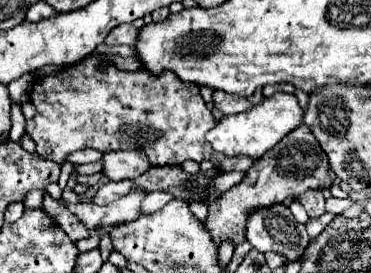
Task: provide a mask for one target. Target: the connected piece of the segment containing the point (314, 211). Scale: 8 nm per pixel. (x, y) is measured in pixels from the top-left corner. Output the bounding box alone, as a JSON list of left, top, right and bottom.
[296,190,324,218]

